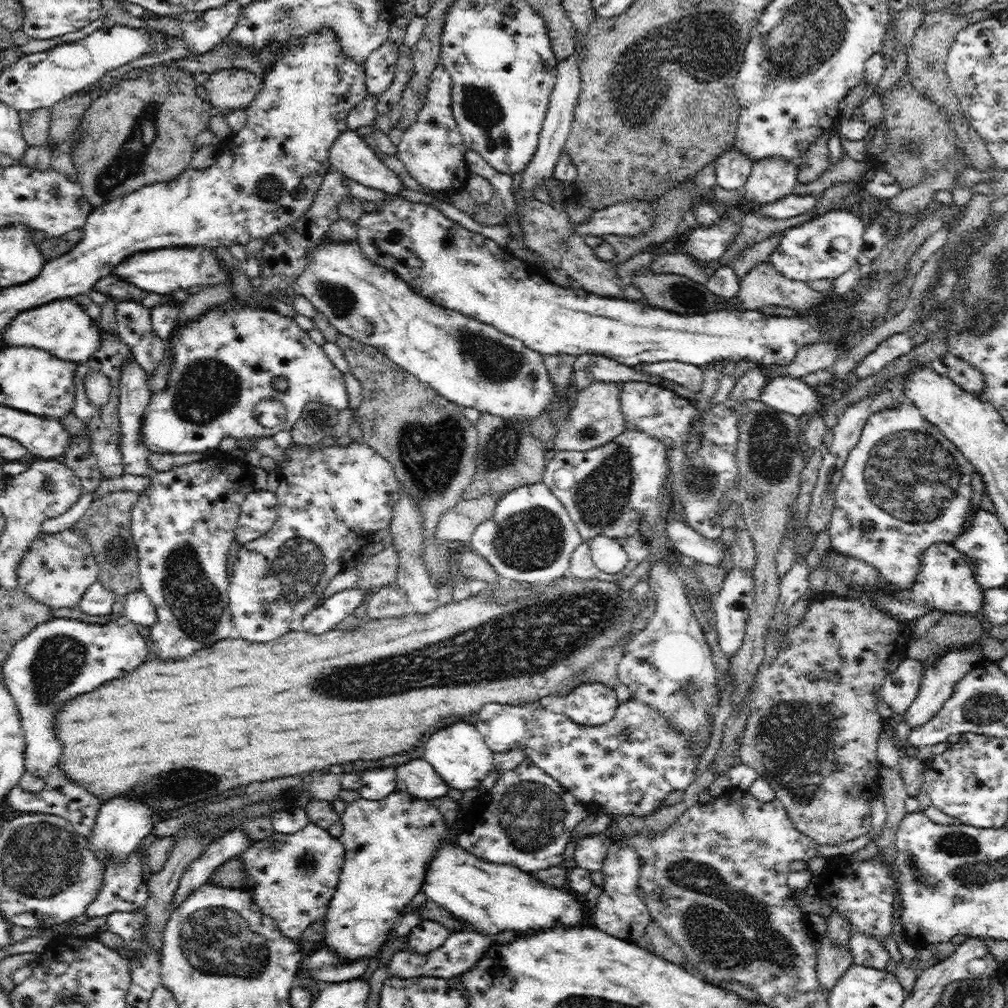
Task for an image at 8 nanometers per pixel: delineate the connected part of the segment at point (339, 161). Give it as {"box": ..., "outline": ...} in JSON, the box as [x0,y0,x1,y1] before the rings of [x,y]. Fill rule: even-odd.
{"box":[329,128,405,195],"outline":[[[347,128],[335,138],[329,150],[329,161],[346,178],[389,195],[396,195],[405,187],[396,172],[384,165],[382,158],[354,130]]]}

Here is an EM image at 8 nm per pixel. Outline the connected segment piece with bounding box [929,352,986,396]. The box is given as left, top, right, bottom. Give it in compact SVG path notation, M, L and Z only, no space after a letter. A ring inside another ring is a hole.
M950 352L943 354L943 356L937 357L929 366L936 373L948 377L950 381L961 386L966 392L978 396L982 395L982 390L986 386L984 374L968 362L960 360L955 354Z

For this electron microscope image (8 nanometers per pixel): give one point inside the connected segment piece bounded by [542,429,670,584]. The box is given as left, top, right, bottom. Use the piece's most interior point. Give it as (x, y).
(615, 490)

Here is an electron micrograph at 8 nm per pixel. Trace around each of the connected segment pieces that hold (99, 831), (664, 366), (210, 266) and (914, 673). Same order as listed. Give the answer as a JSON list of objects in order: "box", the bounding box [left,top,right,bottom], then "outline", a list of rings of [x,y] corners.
[{"box":[87,798,152,864],"outline":[[[112,798],[112,800],[101,804],[96,826],[93,828],[94,836],[87,838],[88,845],[96,854],[96,859],[102,864],[111,861],[116,864],[126,862],[128,856],[134,853],[142,840],[152,832],[152,810],[144,802],[136,798]]]},{"box":[632,360,705,393],"outline":[[[676,360],[653,364],[645,363],[632,368],[635,368],[637,372],[642,372],[644,375],[676,382],[696,393],[700,392],[705,376],[703,367]]]},{"box":[112,246,231,295],"outline":[[[204,246],[170,247],[165,249],[150,249],[140,251],[126,257],[112,272],[112,275],[126,280],[146,292],[156,292],[162,295],[172,295],[176,290],[190,286],[231,286],[230,275],[216,258],[215,249]]]},{"box":[880,657,925,719],"outline":[[[906,657],[893,673],[888,674],[880,688],[881,700],[899,719],[910,708],[920,690],[925,673],[924,663]]]}]

